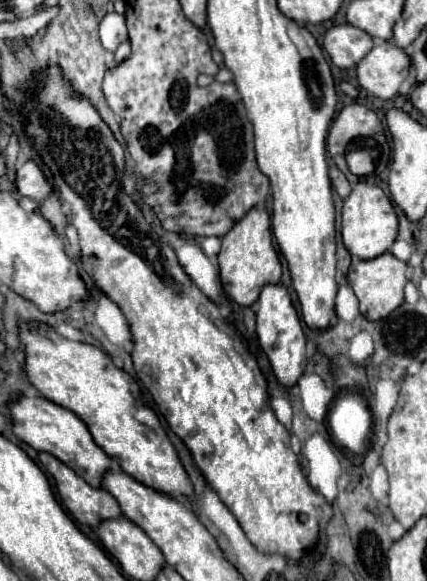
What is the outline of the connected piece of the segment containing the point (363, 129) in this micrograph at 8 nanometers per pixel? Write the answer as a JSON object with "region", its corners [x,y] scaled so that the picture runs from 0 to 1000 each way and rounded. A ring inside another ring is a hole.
{"region":[[[824,177],[824,181],[806,184],[792,194],[792,201],[782,205],[782,212],[773,219],[773,229],[768,229],[768,263],[824,318],[838,315],[838,305],[829,305],[815,294],[810,274],[806,274],[806,256],[815,253],[815,246],[824,239],[862,236],[862,232],[890,239],[890,260],[909,256],[899,219],[895,219],[890,205],[881,201],[881,194],[871,188],[862,188],[852,181],[838,181],[838,177]]]}

